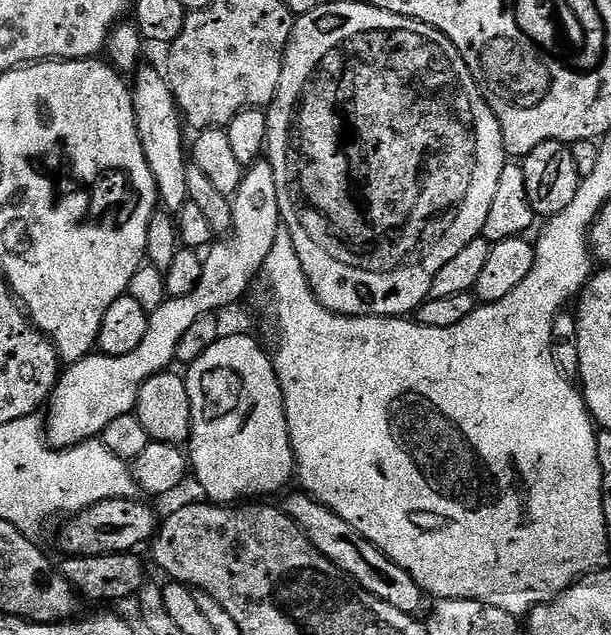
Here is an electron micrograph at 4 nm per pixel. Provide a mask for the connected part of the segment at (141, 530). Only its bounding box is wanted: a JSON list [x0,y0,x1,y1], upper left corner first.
[61,498,159,556]

